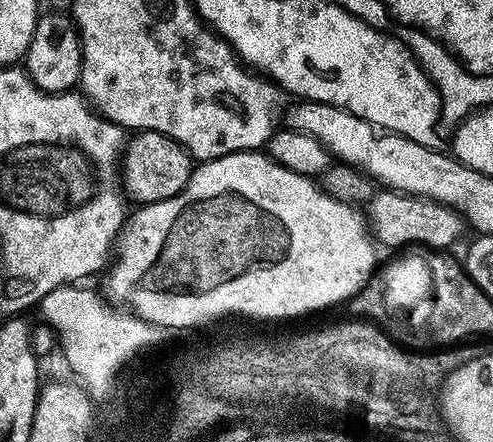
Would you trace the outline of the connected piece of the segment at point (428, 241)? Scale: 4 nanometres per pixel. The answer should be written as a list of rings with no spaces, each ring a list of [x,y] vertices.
[[[379,190],[370,199],[368,210],[369,230],[373,238],[386,247],[405,248],[413,243],[423,243],[433,249],[450,249],[464,228],[464,220],[454,208],[431,199],[420,199],[417,195],[404,195],[401,191]]]

